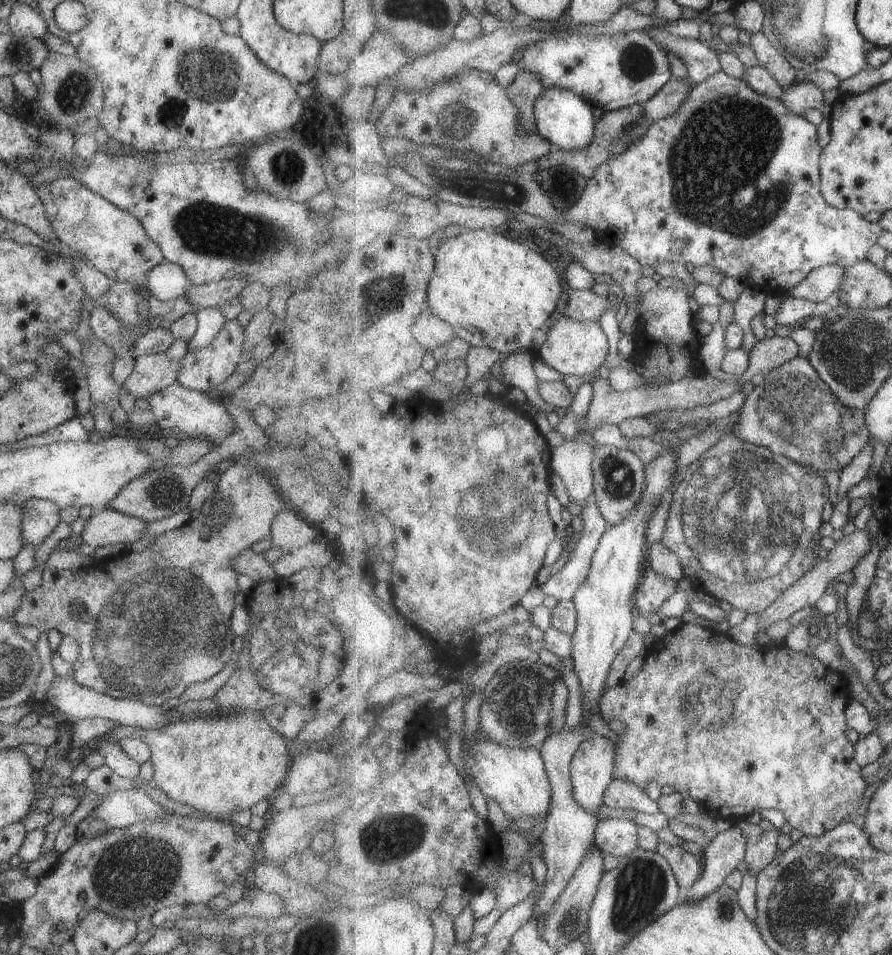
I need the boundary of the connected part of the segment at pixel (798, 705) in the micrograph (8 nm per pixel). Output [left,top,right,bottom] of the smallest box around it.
[601,623,870,837]

